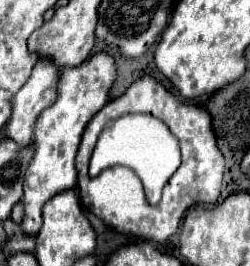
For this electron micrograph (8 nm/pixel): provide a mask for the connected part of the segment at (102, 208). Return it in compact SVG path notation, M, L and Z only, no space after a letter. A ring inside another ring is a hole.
M142 77L138 81L134 81L128 91L118 97L118 99L112 99L102 111L98 111L96 117L92 117L92 121L88 123L84 135L82 135L82 143L80 143L80 149L78 149L78 155L76 155L76 169L80 171L80 183L84 183L84 179L90 177L90 181L86 181L82 187L78 183L78 191L80 191L80 199L82 203L96 215L100 217L106 225L118 229L120 233L130 233L130 236L134 238L144 238L146 241L153 243L163 244L166 239L170 239L176 231L178 231L178 225L180 225L180 219L182 215L186 213L188 207L200 203L200 201L206 201L206 203L216 203L218 195L220 195L220 187L222 187L222 173L224 173L224 157L222 157L222 151L218 149L216 145L216 137L214 137L214 131L212 131L212 115L208 109L204 107L198 107L194 103L182 103L178 101L176 95L172 95L160 81L152 79L152 77ZM126 113L150 113L154 117L158 117L160 121L164 121L168 125L168 129L176 135L176 139L180 141L180 149L182 149L182 165L176 169L176 173L168 179L168 183L164 185L164 191L162 191L162 199L158 205L148 205L146 199L144 199L144 193L142 193L142 185L140 185L140 179L136 179L136 175L132 171L128 171L126 167L114 167L114 169L108 169L108 171L102 171L98 177L90 177L88 175L88 165L90 165L90 157L92 157L92 137L98 137L100 131L104 131L110 123L114 123L118 117L126 115Z

